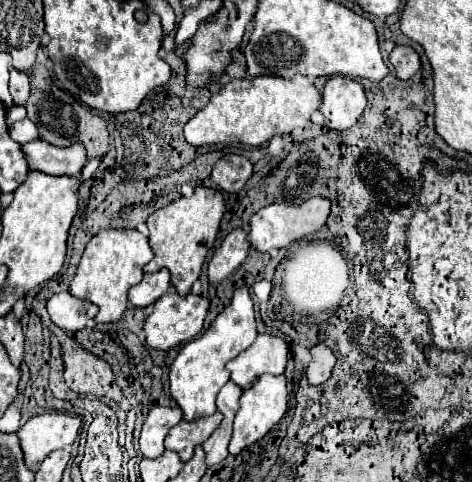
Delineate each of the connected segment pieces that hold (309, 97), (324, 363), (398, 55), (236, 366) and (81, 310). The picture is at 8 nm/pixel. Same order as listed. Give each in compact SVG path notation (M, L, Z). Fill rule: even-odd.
M246 76L236 78L222 86L210 102L188 120L184 126L184 138L192 146L204 144L232 144L262 146L276 134L288 134L294 128L306 126L314 110L322 104L322 94L306 76L280 78L280 76Z
M324 342L316 344L310 350L310 354L312 354L312 360L310 360L308 368L306 368L308 382L316 384L316 386L324 384L330 378L330 374L332 374L332 368L336 364L336 356L334 356L334 352Z
M396 46L390 52L390 62L400 80L408 80L420 70L420 54L412 46Z
M260 334L248 350L226 364L230 380L240 388L250 388L262 374L284 374L288 346L286 340L272 334Z
M60 292L48 298L48 314L56 326L66 332L78 332L98 314L98 306L74 298L70 292Z

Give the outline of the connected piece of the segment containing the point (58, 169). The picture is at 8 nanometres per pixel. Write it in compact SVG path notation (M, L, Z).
M32 140L22 146L26 150L26 160L30 160L30 170L42 170L54 176L78 176L86 166L86 148L78 142L74 146L58 148L46 140Z

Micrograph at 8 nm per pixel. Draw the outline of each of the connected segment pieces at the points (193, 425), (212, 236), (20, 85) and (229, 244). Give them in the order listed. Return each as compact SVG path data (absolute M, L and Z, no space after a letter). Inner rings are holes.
M216 412L210 418L200 418L194 422L180 422L176 424L168 436L166 436L166 448L174 450L180 454L182 462L188 462L190 456L194 454L194 448L198 444L202 444L214 430L216 426L222 422L222 414Z
M206 186L194 188L190 198L182 196L176 202L170 202L168 206L152 212L146 220L146 226L150 230L150 246L154 250L154 258L148 262L144 272L158 272L160 268L168 268L178 294L188 294L200 276L200 268L208 256L208 250L214 246L224 212L226 200L222 192L218 188Z
M16 68L10 70L10 94L12 94L12 102L24 106L28 102L30 96L30 80L26 76L26 72L20 72Z
M234 230L226 236L226 240L216 248L210 264L208 264L208 278L212 284L222 284L226 278L232 276L248 258L250 242L244 230Z

